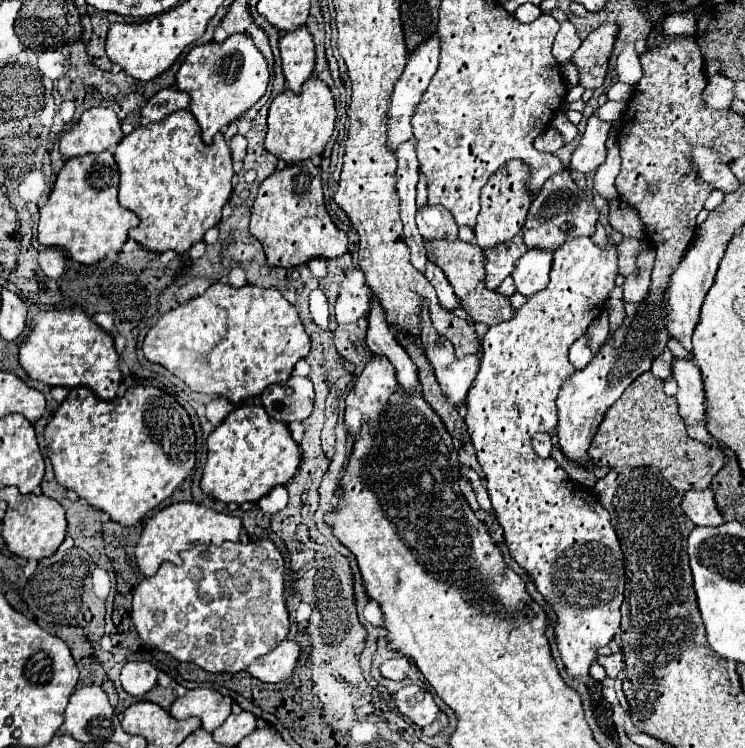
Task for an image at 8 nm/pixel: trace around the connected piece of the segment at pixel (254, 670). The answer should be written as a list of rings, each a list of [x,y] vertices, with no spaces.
[[[284,639],[274,651],[264,655],[260,661],[248,667],[248,673],[264,683],[280,683],[294,675],[296,663],[300,659],[298,643]]]

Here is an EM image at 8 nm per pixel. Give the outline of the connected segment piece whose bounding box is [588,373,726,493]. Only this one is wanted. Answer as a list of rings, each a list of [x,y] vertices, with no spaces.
[[[642,373],[636,377],[636,381],[622,393],[622,397],[608,407],[608,413],[604,415],[604,421],[598,427],[598,433],[592,439],[592,445],[588,449],[592,461],[600,467],[614,467],[618,471],[630,469],[630,467],[642,467],[642,465],[654,465],[662,471],[662,475],[668,479],[668,483],[686,493],[690,489],[706,489],[710,487],[712,477],[722,469],[726,463],[726,455],[722,445],[706,445],[700,443],[686,433],[684,419],[678,413],[678,403],[674,397],[668,397],[662,391],[662,379],[656,379],[652,373]]]

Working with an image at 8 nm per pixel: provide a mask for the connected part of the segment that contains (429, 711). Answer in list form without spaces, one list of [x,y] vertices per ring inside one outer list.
[[[418,685],[402,687],[400,691],[396,691],[392,695],[392,699],[396,703],[398,713],[408,717],[418,727],[430,725],[440,713],[440,709],[434,703],[434,697],[430,695],[430,691],[424,689],[424,687],[418,687]]]

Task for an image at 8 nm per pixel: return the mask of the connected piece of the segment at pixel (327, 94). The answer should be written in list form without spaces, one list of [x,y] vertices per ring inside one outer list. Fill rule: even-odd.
[[[310,77],[300,93],[292,93],[284,89],[268,109],[268,133],[264,141],[264,149],[272,155],[284,159],[286,163],[298,163],[310,159],[312,155],[322,155],[332,131],[334,131],[334,95],[330,87],[318,77]]]

